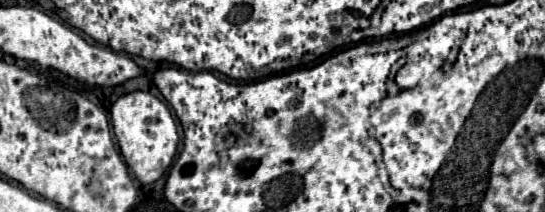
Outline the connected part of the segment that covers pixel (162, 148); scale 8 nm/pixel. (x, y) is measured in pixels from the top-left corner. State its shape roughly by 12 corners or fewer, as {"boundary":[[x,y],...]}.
{"boundary":[[149,92],[111,106],[113,132],[143,184],[169,170],[177,128]]}

